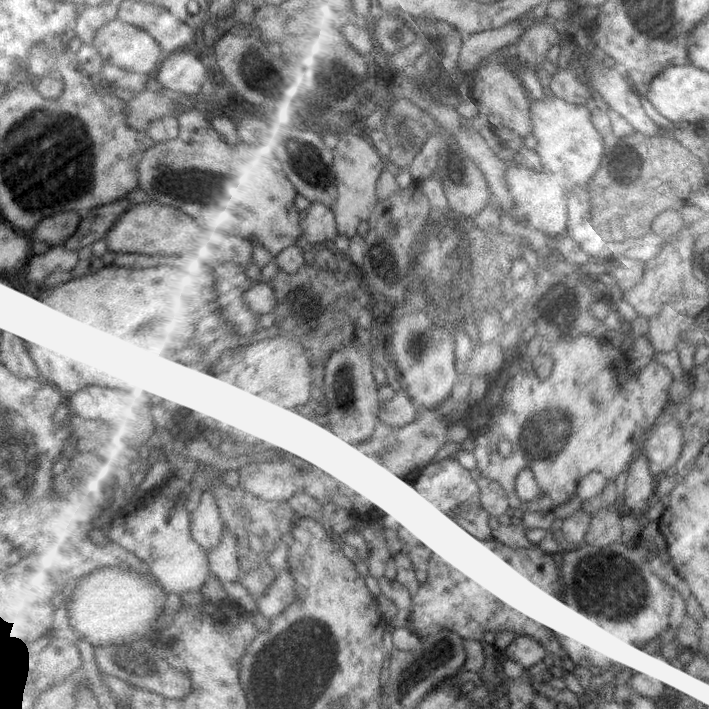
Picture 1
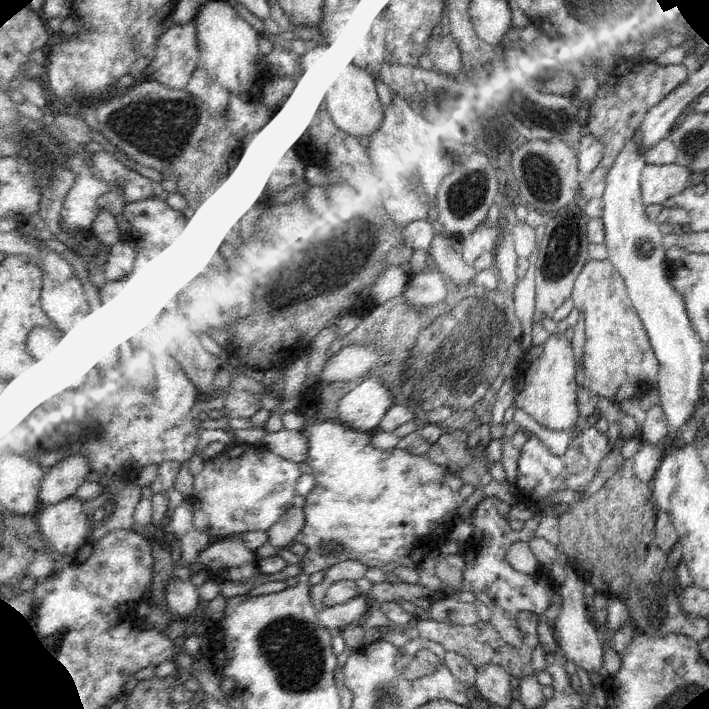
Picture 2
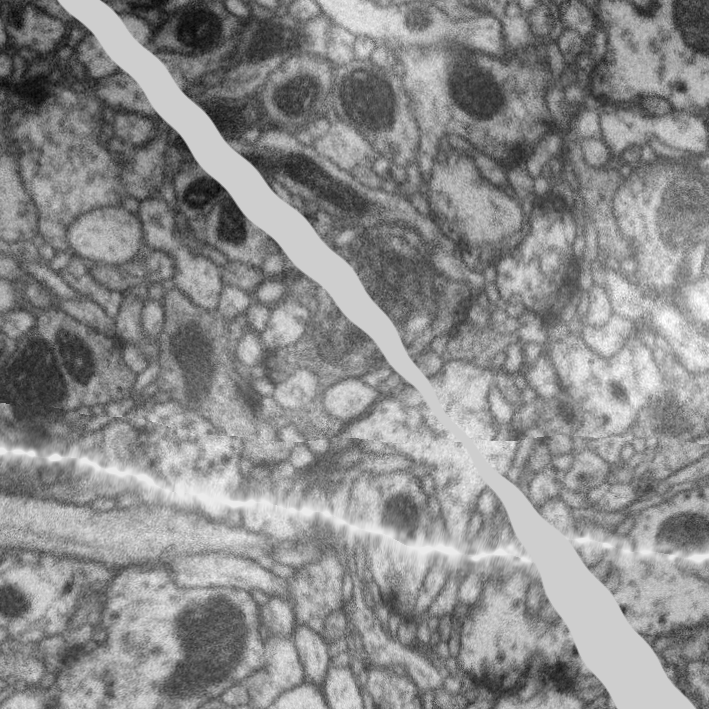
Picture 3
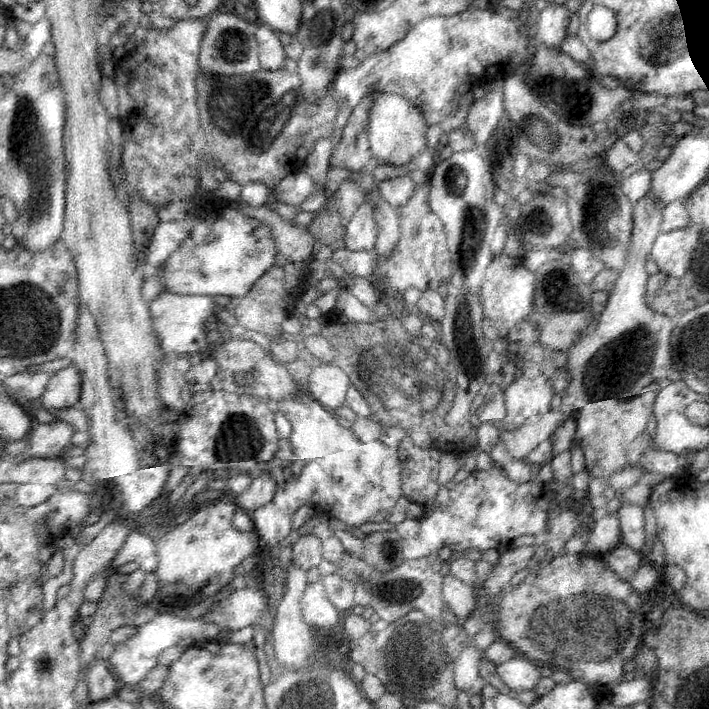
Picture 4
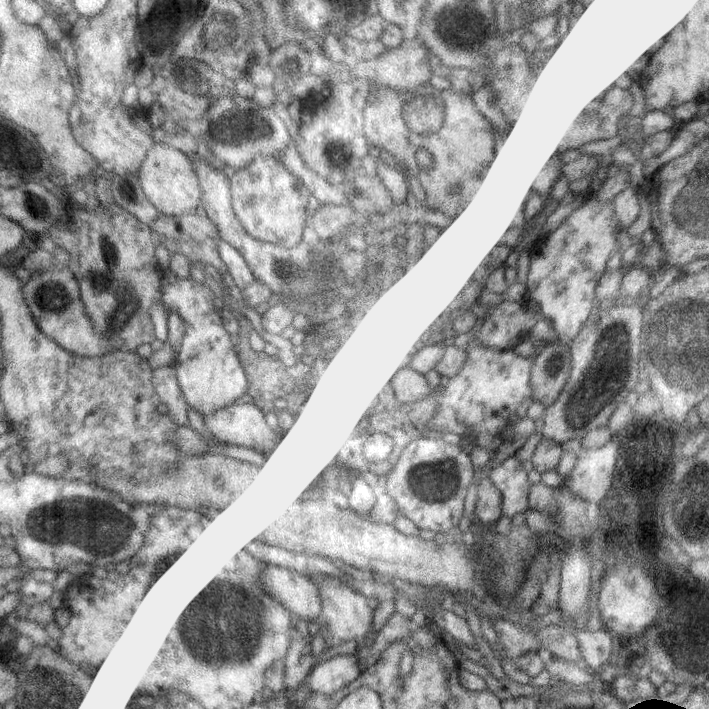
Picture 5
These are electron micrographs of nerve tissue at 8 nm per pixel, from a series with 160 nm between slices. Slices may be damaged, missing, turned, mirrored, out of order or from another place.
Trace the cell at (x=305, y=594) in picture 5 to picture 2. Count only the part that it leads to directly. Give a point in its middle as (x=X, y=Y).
(x=62, y=483)

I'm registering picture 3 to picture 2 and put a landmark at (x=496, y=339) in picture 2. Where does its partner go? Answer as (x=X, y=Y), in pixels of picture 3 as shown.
(x=402, y=252)

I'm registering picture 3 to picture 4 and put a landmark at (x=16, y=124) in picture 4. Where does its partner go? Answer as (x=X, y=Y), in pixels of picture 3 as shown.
(x=19, y=604)

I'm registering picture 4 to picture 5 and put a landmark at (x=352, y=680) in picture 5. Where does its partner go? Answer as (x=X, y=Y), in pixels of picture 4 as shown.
(x=7, y=440)

